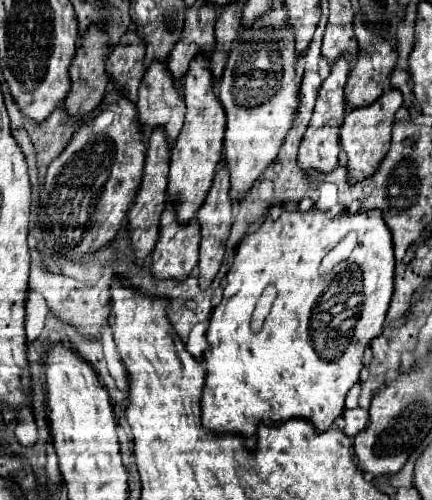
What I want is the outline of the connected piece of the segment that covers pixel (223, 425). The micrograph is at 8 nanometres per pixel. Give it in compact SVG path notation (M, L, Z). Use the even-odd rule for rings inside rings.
M281 207L281 217L277 221L265 219L255 233L245 235L237 247L231 271L227 273L223 299L209 319L209 347L203 355L207 369L201 401L203 427L209 433L241 435L245 447L255 447L255 433L261 423L275 425L277 421L297 417L309 421L317 433L327 431L343 413L347 391L359 383L365 347L371 339L381 335L393 295L393 271L395 257L391 233L379 211L355 215L341 213L329 219L325 211L311 209L299 213ZM267 285L275 285L277 297L261 333L251 333L251 313Z

